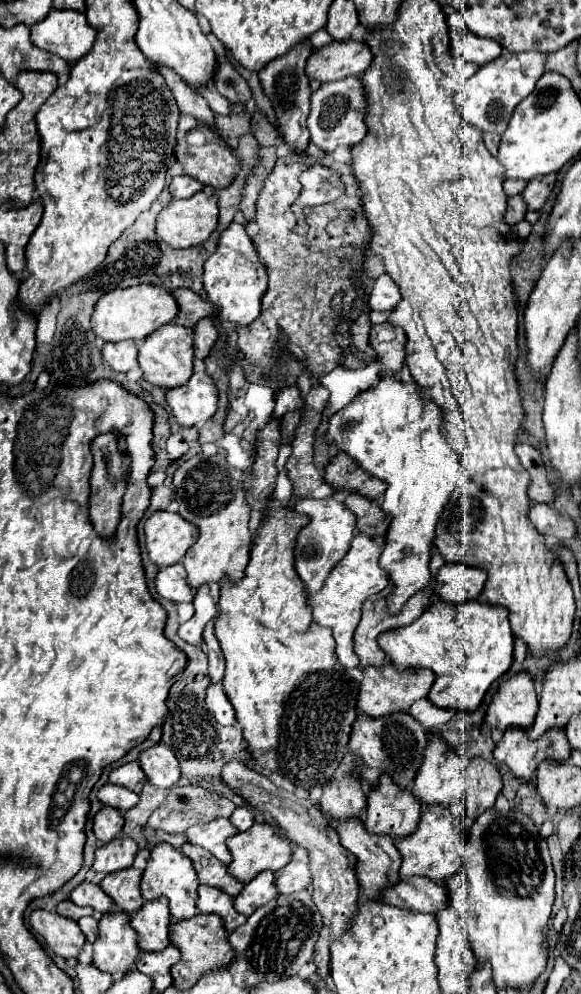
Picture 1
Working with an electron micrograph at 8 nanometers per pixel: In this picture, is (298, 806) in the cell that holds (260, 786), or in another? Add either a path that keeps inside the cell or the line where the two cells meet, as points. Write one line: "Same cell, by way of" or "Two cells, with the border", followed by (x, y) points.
Same cell, by way of (280, 794)

